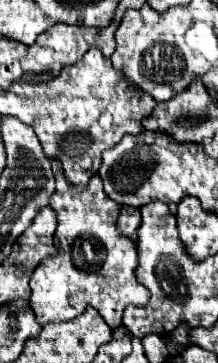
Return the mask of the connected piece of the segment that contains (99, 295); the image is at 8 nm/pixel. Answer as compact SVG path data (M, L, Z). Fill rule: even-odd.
M58 170L56 192L50 198L50 208L58 218L54 234L58 256L42 260L32 272L32 294L28 306L34 312L36 322L40 326L50 322L66 322L92 306L110 328L122 326L122 312L128 306L146 306L150 292L136 280L136 244L116 228L120 206L112 198L106 198L98 174L90 180L90 186L70 186L62 170ZM88 244L96 256L82 256Z

